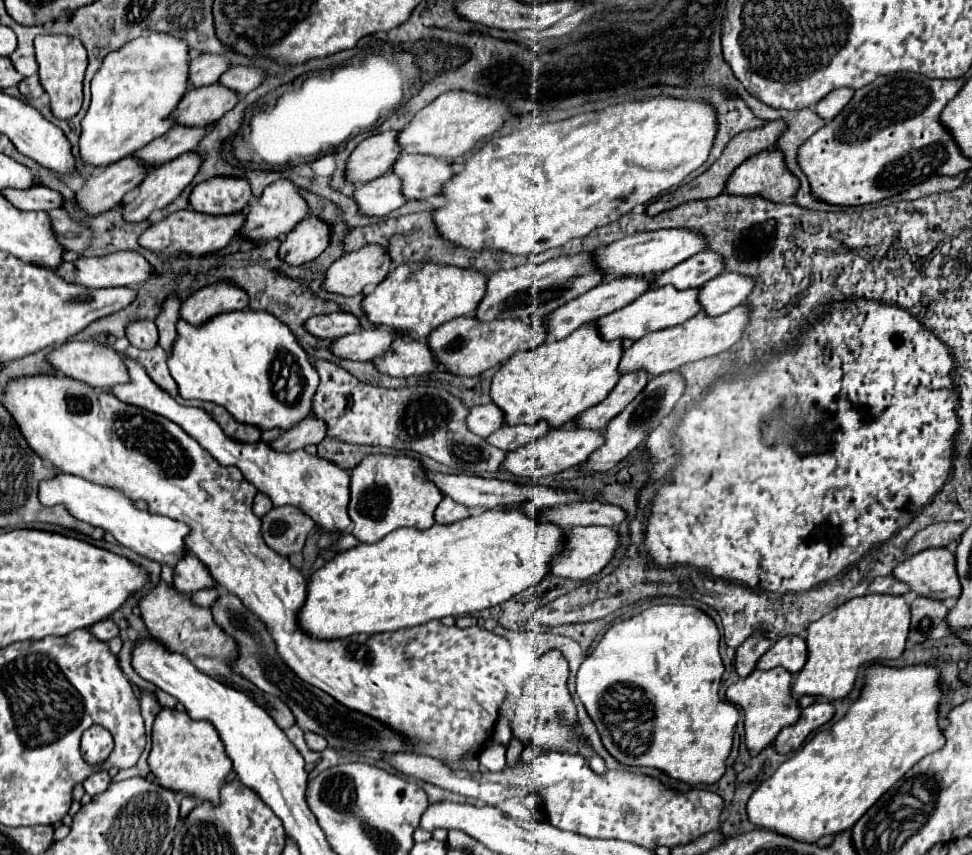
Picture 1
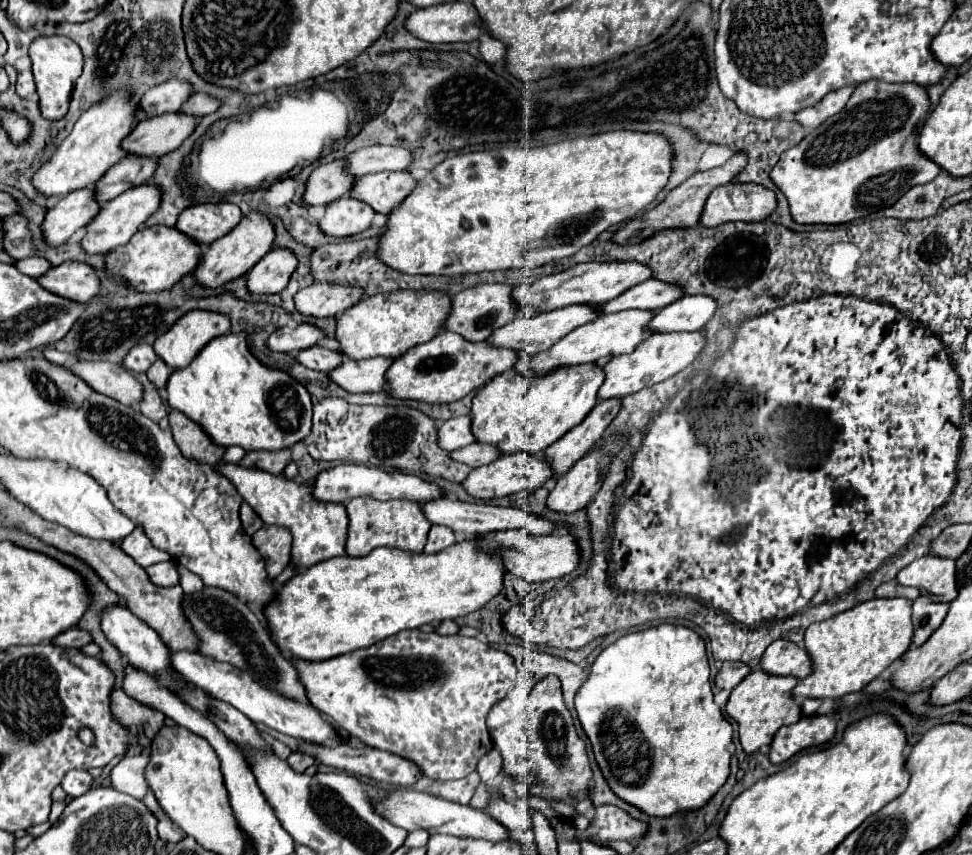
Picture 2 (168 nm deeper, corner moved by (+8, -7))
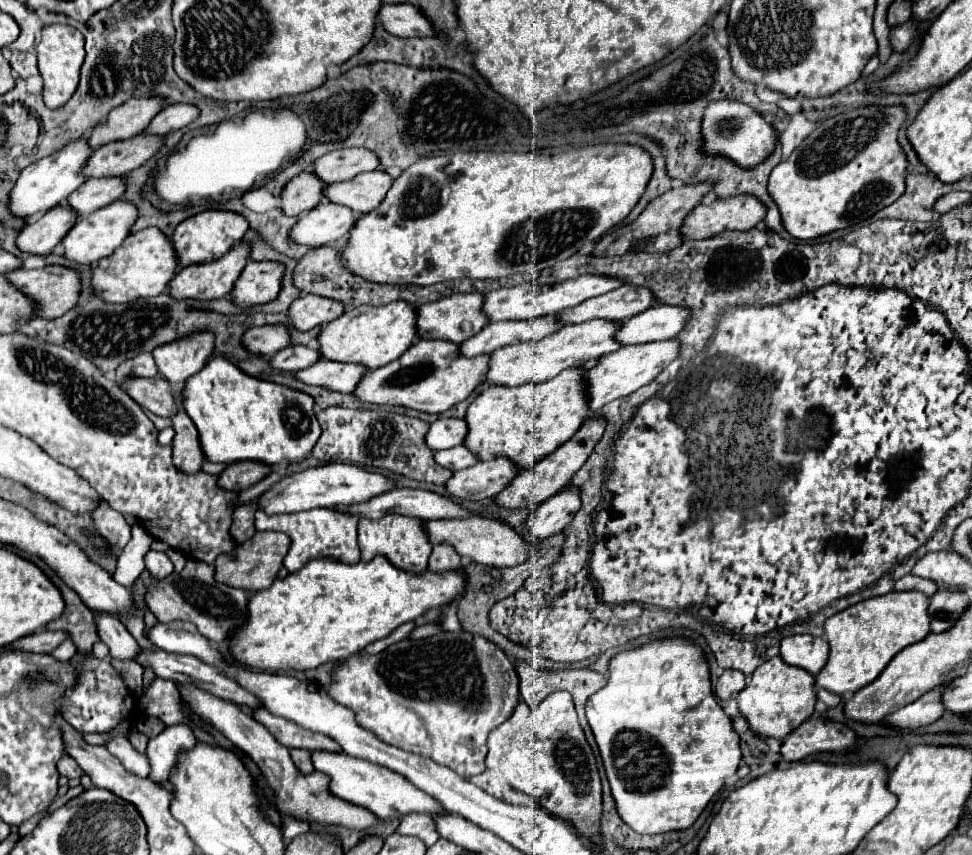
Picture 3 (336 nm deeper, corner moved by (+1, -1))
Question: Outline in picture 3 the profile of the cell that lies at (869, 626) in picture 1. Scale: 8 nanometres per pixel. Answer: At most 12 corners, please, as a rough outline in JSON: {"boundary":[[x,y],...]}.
{"boundary":[[891,591],[825,621],[815,685],[849,695],[931,633],[919,591]]}

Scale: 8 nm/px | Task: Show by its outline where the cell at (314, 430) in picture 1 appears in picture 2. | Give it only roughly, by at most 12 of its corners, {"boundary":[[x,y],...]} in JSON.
{"boundary":[[292,449],[248,451],[240,461],[268,473],[282,473]]}

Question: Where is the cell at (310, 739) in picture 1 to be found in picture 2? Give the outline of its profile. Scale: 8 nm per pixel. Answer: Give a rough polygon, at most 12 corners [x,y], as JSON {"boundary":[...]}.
{"boundary":[[300,751],[288,757],[288,765],[304,773],[316,763],[312,755],[302,755]]}

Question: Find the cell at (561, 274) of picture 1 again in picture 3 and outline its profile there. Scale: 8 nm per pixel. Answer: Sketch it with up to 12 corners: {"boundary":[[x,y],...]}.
{"boundary":[[481,293],[417,307],[419,339],[463,343],[489,321]]}

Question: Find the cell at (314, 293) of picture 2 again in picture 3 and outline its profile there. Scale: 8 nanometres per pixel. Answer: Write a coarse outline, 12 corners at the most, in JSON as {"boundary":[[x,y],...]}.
{"boundary":[[303,295],[289,305],[289,323],[309,331],[343,315],[343,303]]}

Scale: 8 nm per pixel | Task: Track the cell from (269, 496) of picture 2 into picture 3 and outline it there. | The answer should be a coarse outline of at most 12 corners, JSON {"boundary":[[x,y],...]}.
{"boundary":[[335,509],[255,513],[281,531],[289,573],[319,557],[359,563],[357,523]]}

